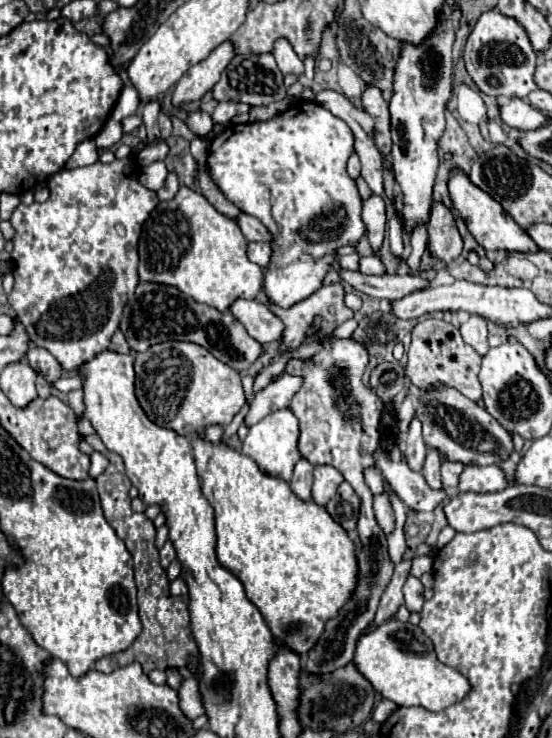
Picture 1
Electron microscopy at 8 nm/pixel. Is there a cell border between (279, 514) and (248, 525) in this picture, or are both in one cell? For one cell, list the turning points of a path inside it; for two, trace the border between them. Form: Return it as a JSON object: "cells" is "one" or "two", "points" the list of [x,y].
{"cells":"one","points":[[263,518]]}

